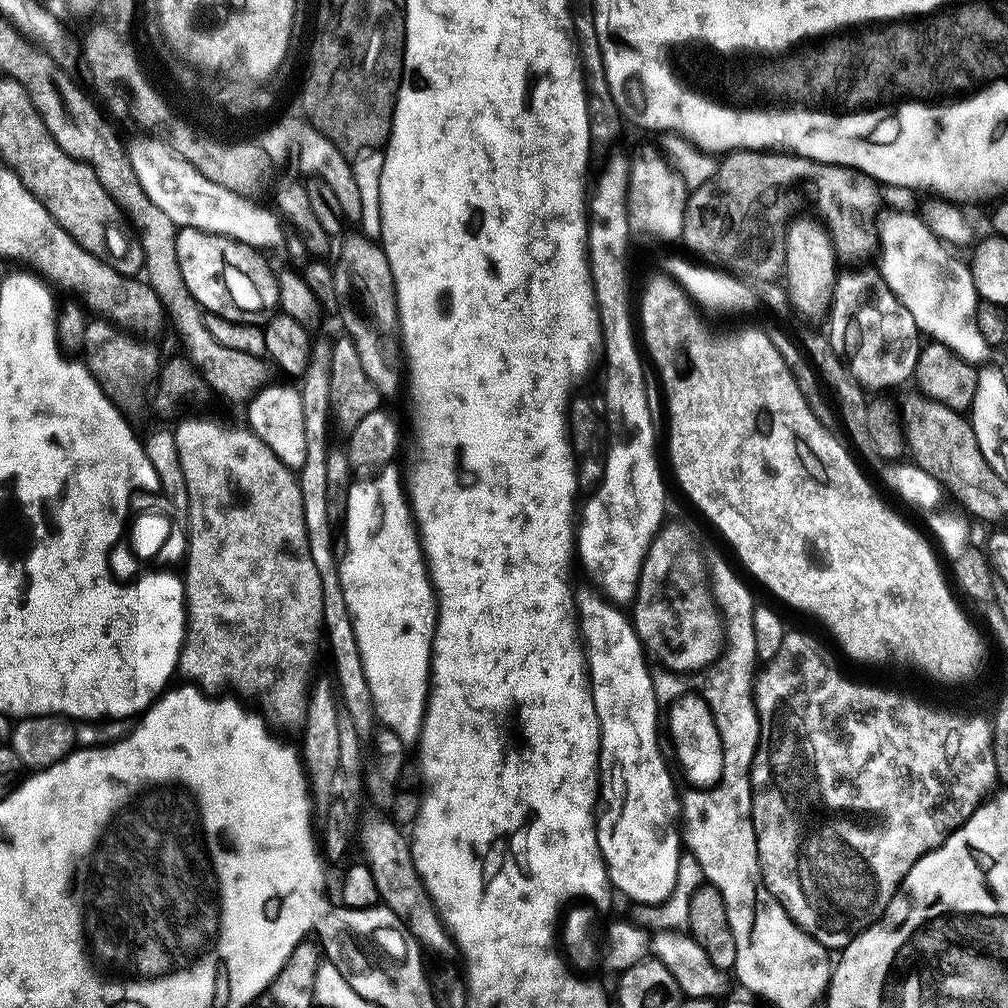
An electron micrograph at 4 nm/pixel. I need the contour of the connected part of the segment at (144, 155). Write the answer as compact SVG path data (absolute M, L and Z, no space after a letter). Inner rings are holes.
M136 134L131 141L127 141L125 150L147 197L161 207L178 228L201 229L261 250L270 250L274 242L278 242L278 236L286 236L281 217L274 210L273 213L260 208L249 197L234 194L232 190L211 182L177 155L167 141L160 148L144 148L144 134Z

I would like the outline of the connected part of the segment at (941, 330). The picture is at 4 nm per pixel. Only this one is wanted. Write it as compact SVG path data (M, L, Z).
M904 212L901 216L888 216L884 225L879 225L878 240L880 236L880 265L878 271L888 288L910 310L914 322L919 326L925 337L931 338L935 343L946 344L966 361L972 356L984 356L990 352L990 345L982 338L982 330L978 330L976 321L976 283L972 277L971 267L964 264L956 256L951 256L949 245L941 240L936 233L931 232L927 223L910 213Z

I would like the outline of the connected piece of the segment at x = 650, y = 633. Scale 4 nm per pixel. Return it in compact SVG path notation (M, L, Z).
M670 524L661 527L650 542L648 553L644 555L630 616L641 641L656 647L657 654L664 656L666 667L704 670L721 655L725 643L725 625L712 601L706 568L702 556L700 560L696 553L691 534L680 524Z

